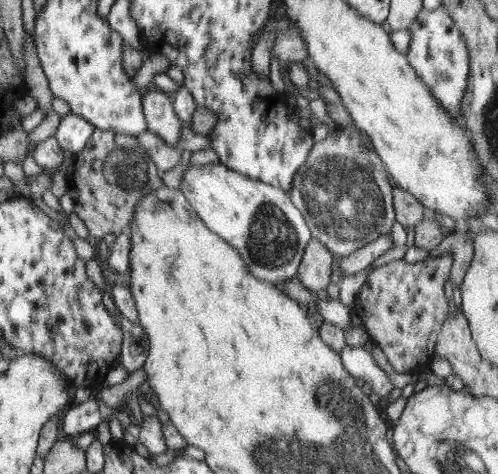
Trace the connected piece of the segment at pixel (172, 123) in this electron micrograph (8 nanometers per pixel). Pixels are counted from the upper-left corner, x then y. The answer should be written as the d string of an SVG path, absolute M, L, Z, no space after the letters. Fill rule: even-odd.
M160 90L149 92L144 96L144 116L147 120L148 131L157 134L167 148L178 147L178 138L182 132L182 120L176 115L169 94Z

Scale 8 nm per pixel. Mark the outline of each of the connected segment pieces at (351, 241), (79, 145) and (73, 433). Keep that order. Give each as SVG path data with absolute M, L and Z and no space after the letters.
M350 124L339 126L338 131L328 133L326 138L315 142L304 164L294 173L292 187L288 189L289 197L303 214L312 237L318 238L338 258L346 257L376 238L389 234L395 223L393 188L388 181L388 169L376 152L364 147L360 138L362 134L358 127Z
M71 112L61 117L60 125L54 137L60 144L60 148L77 153L87 145L94 132L95 126L92 126L92 123Z
M91 397L78 406L70 408L60 421L61 437L75 439L82 433L94 432L101 423L100 410L96 400Z

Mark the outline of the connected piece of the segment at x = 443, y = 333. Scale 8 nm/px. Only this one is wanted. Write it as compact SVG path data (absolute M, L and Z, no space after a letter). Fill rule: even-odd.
M463 316L454 318L454 322L446 320L436 339L435 355L449 360L453 374L457 374L465 386L474 386L482 354Z

